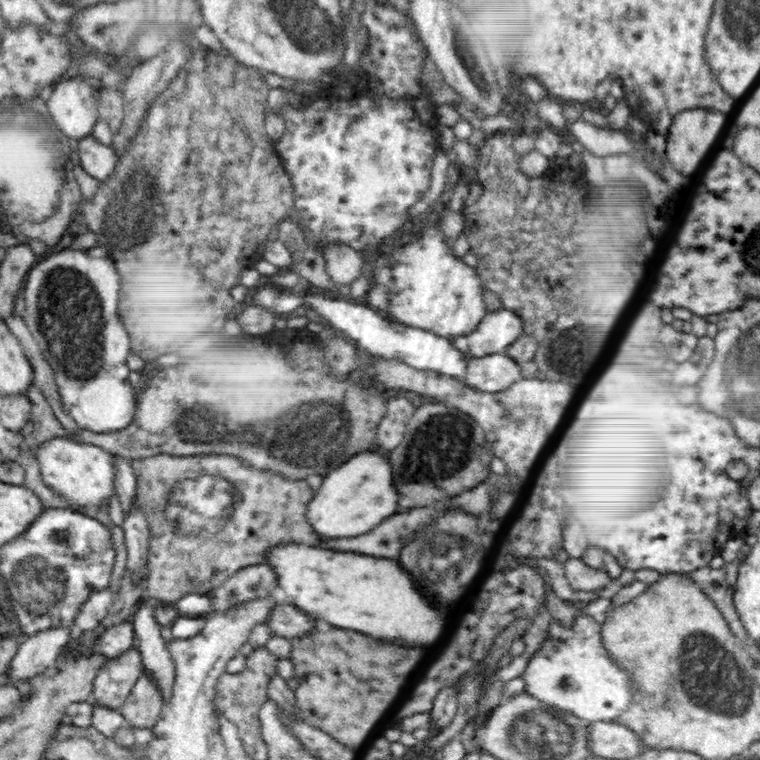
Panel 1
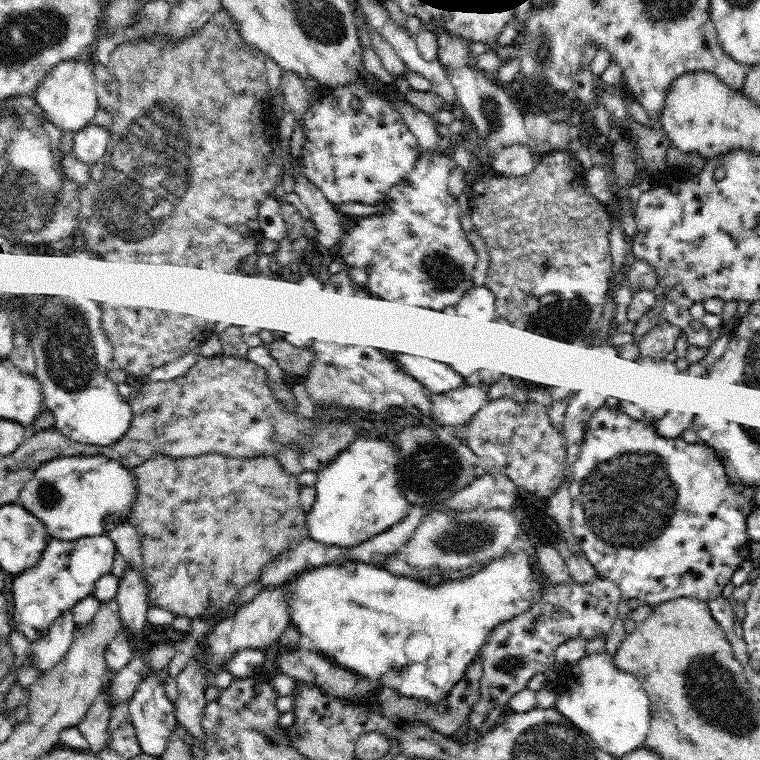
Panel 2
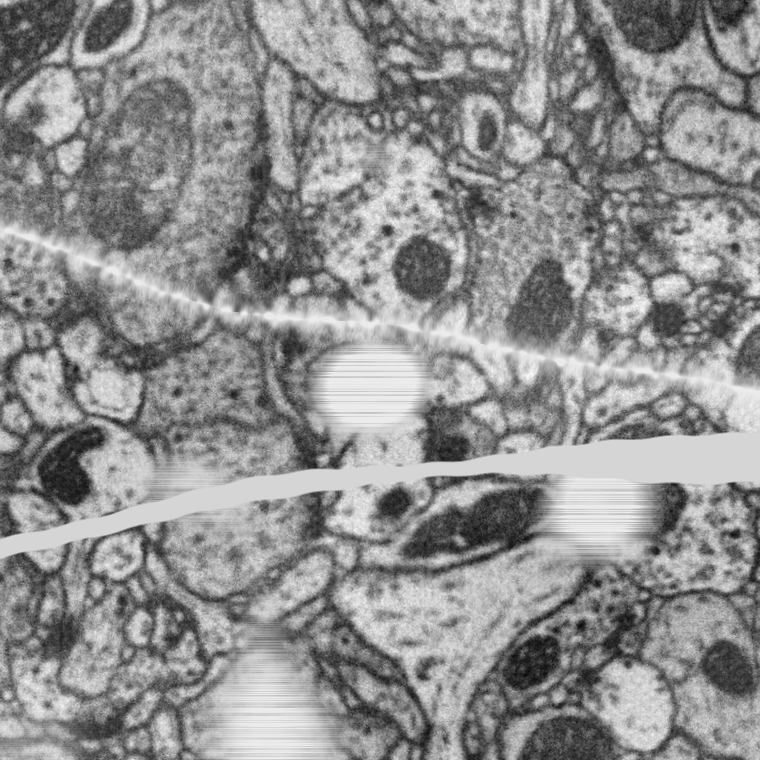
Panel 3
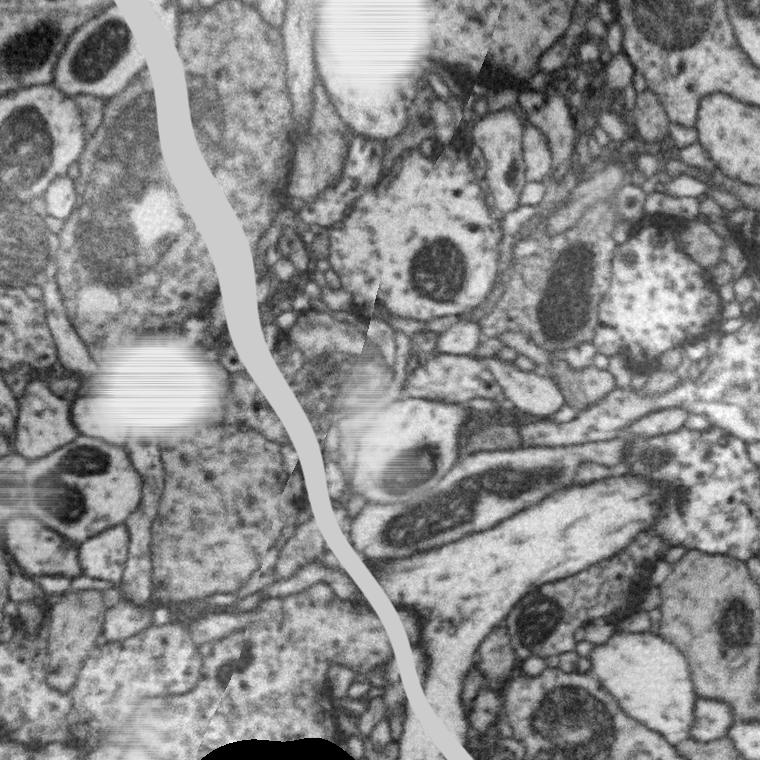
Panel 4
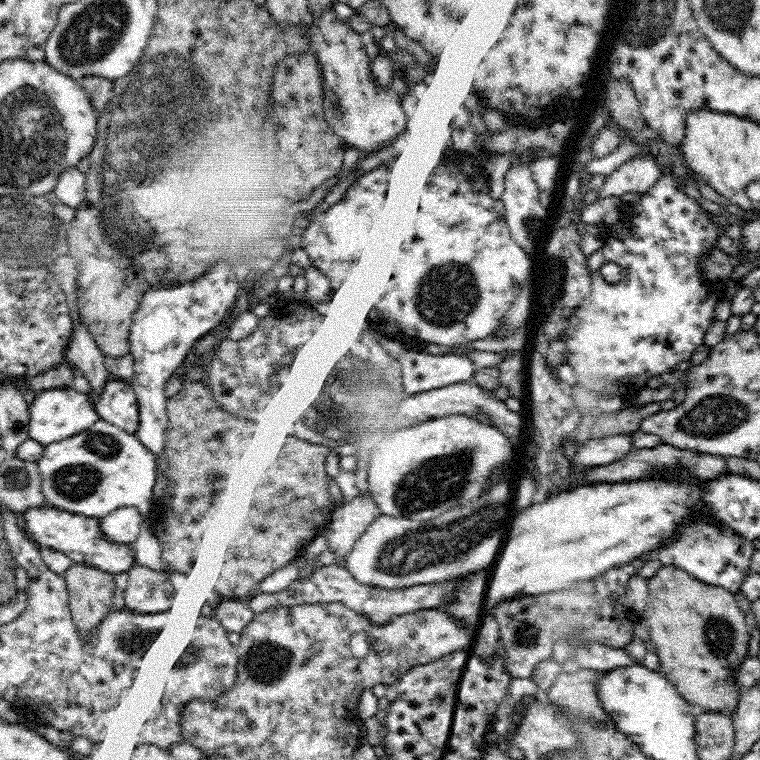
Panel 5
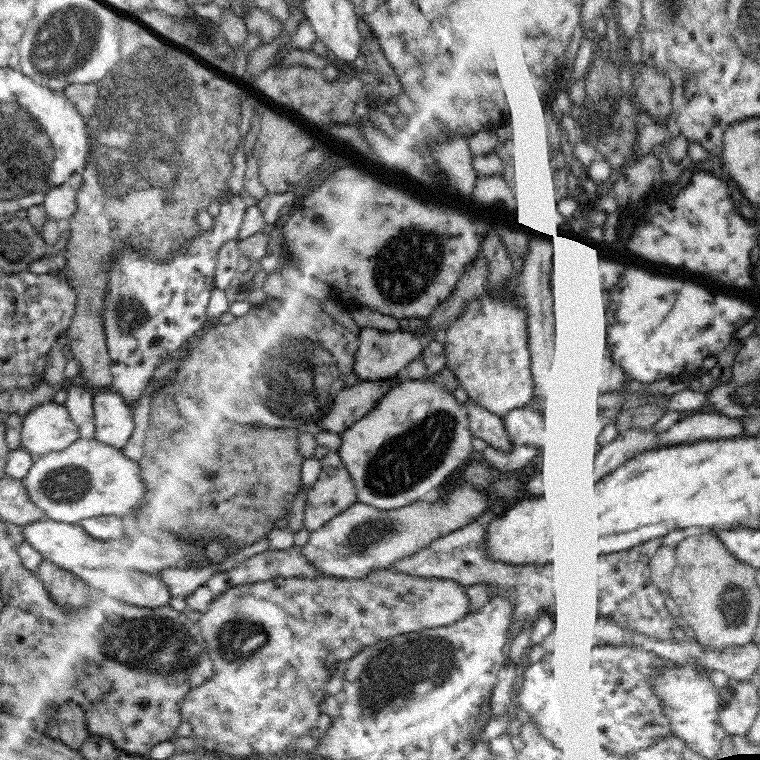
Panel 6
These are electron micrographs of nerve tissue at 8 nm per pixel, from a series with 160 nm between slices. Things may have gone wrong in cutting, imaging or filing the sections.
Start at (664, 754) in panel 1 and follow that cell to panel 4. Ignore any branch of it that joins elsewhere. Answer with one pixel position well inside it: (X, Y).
(754, 741)

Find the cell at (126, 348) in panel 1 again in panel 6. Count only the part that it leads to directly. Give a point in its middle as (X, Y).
(114, 420)

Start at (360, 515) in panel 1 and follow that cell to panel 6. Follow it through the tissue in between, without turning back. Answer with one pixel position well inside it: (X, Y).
(413, 442)

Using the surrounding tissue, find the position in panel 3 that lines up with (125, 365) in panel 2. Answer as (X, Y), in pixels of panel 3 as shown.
(135, 335)

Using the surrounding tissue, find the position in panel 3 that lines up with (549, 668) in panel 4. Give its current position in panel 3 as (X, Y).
(543, 705)

